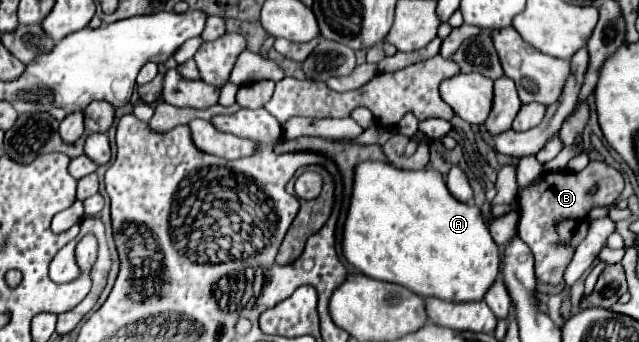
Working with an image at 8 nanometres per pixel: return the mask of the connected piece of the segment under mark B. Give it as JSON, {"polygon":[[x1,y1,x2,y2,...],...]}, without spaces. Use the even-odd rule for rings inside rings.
{"polygon":[[601,160,589,162,587,168,581,172,569,172,569,170,543,172,535,182,531,182,525,188,519,188,517,234,521,236,523,242,529,244,535,256,535,274,539,282,553,284,553,286,563,282,563,270,567,268,573,256,571,240,579,222,583,222,593,208,613,204,621,192,623,192,621,172],[593,184,599,186,595,194,591,194]]}

